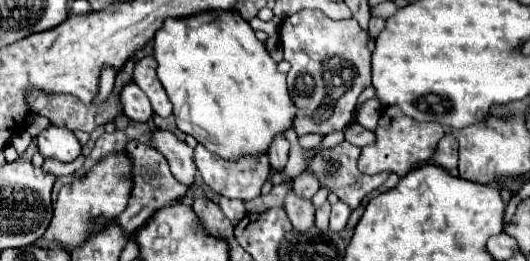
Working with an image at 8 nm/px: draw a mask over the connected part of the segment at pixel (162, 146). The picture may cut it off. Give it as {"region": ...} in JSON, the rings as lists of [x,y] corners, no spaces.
{"region":[[[152,129],[150,139],[152,139],[150,145],[166,157],[172,175],[180,183],[190,187],[196,181],[196,165],[192,161],[192,151],[194,149],[188,147],[186,141],[178,139],[174,133],[170,133],[166,129]]]}

